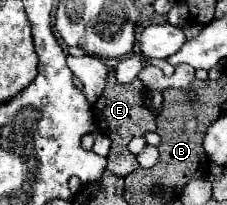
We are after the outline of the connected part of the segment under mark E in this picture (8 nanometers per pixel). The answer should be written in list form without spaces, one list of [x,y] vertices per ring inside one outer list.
[[[110,68],[106,88],[104,88],[102,96],[96,100],[96,104],[92,106],[96,126],[112,140],[112,148],[108,154],[108,172],[112,172],[116,176],[126,176],[140,166],[136,156],[128,150],[128,142],[134,136],[144,136],[146,132],[156,130],[156,114],[146,106],[146,94],[148,94],[148,90],[142,80],[136,78],[126,86],[118,84],[118,80],[114,80],[114,68]]]

